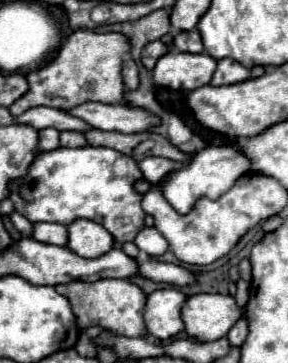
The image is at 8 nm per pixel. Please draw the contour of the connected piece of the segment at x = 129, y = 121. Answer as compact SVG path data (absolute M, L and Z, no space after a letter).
M84 102L76 108L68 110L70 116L86 120L92 128L98 130L116 130L124 134L134 134L134 132L144 132L160 120L152 114L148 114L142 108L130 108L128 104L100 104L100 102Z

